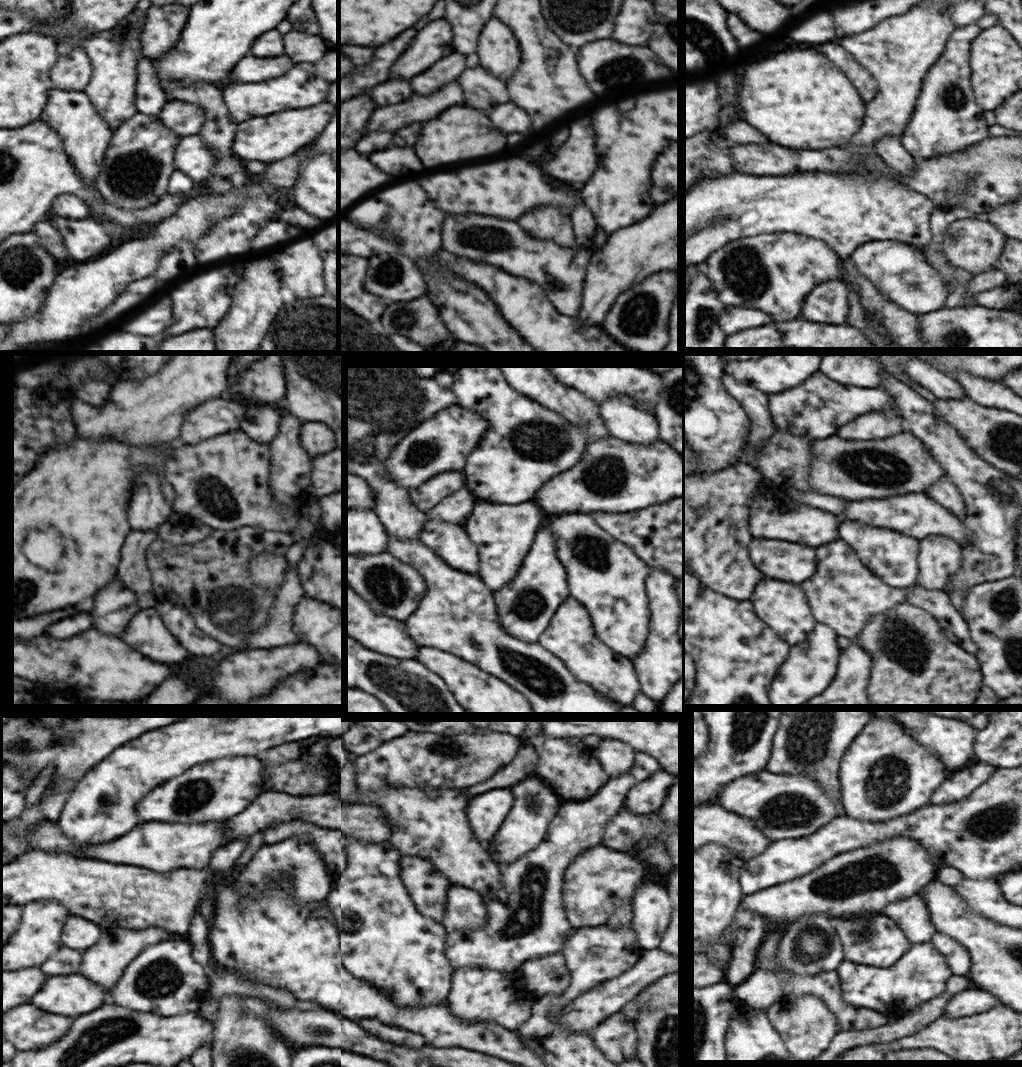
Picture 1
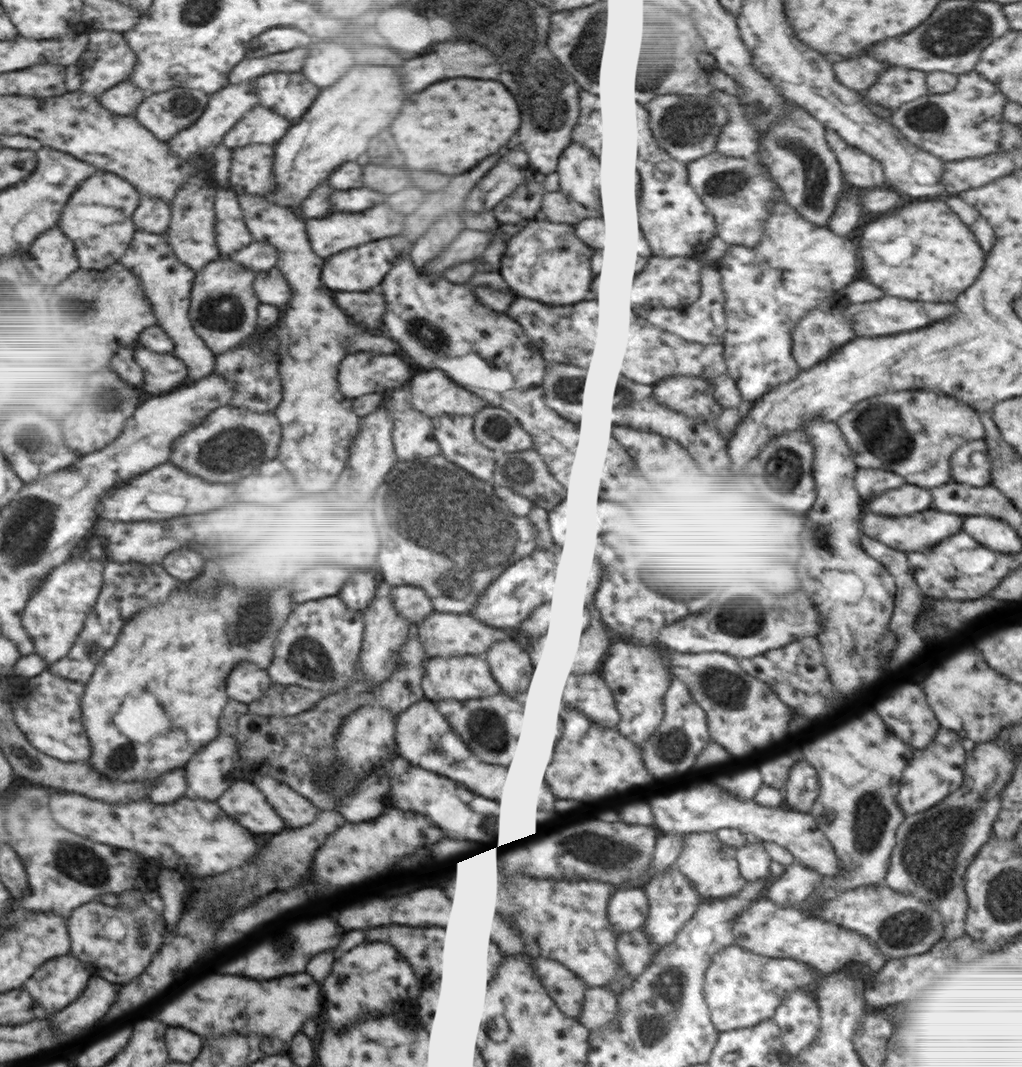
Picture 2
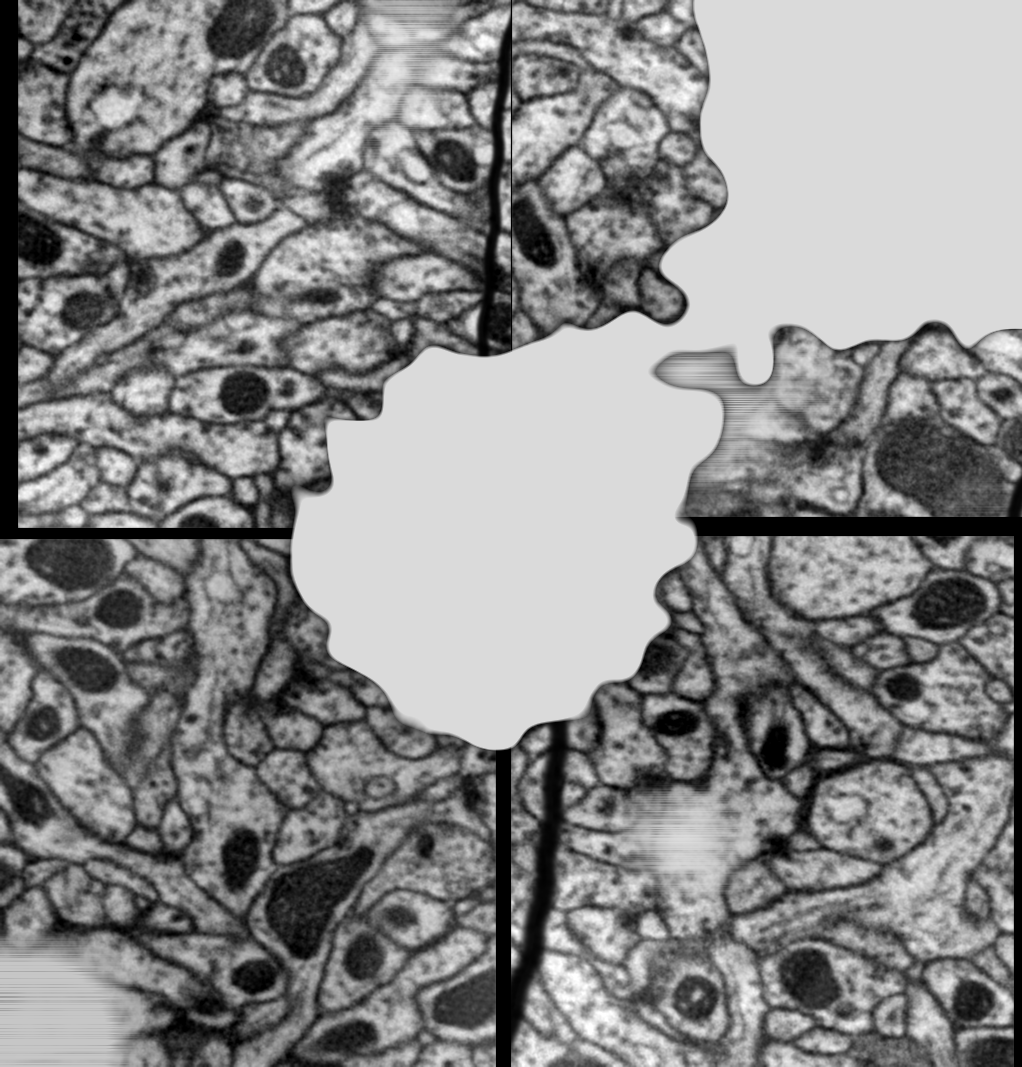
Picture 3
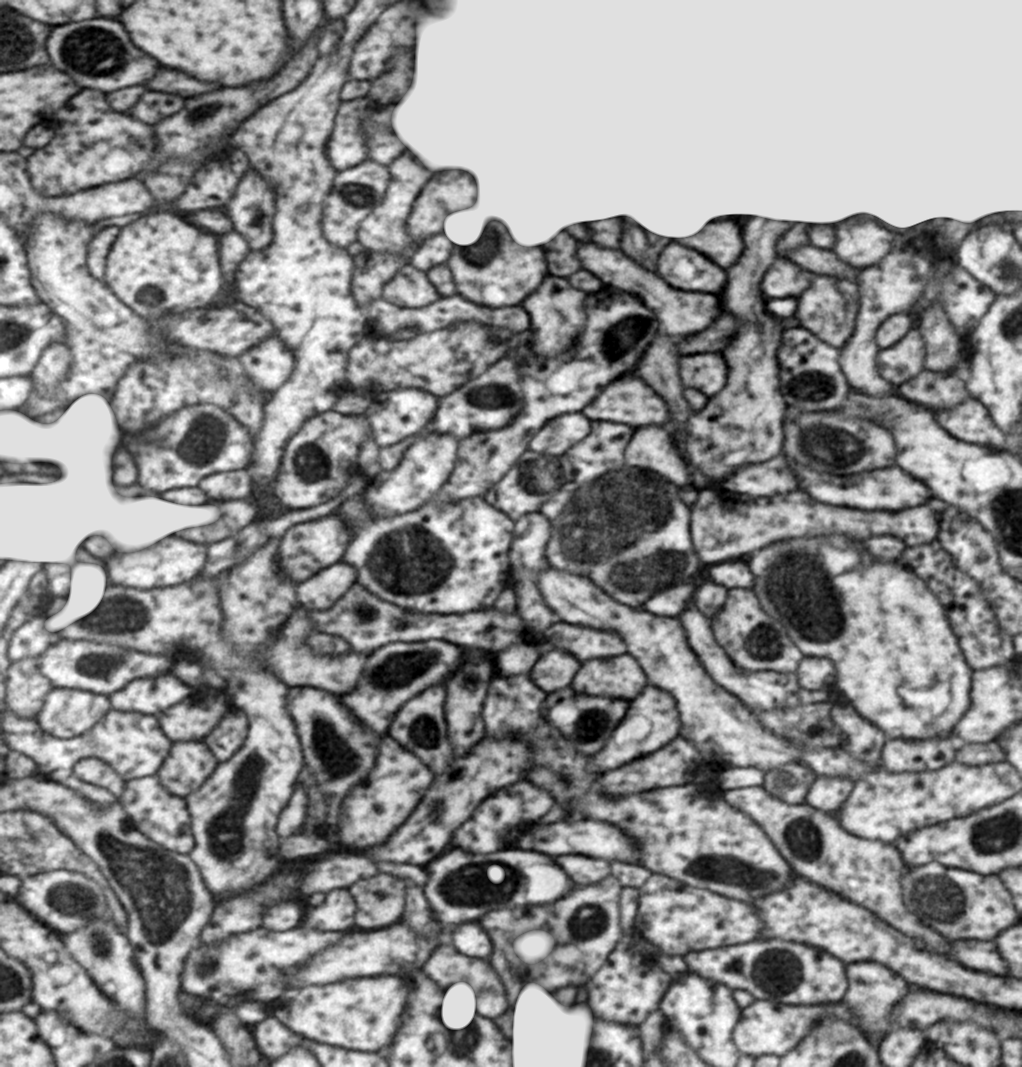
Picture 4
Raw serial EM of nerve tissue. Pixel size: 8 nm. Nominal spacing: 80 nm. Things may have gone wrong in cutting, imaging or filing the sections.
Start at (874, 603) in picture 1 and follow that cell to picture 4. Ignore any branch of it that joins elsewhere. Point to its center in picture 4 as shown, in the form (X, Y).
(133, 745)

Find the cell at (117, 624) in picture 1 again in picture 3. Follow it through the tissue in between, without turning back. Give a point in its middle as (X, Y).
(180, 160)

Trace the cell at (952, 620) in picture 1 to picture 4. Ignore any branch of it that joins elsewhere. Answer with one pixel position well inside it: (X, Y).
(166, 905)

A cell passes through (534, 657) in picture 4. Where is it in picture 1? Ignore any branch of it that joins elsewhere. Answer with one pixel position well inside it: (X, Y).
(454, 509)

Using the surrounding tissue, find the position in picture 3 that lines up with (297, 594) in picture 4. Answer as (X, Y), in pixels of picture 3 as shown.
(188, 596)

